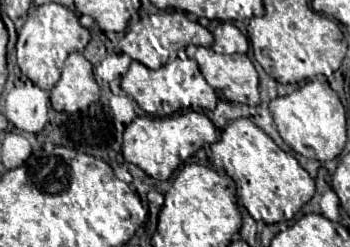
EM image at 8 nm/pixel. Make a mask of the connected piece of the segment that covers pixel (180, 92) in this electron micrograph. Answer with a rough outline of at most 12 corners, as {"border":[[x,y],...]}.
{"border":[[185,50],[151,70],[131,62],[121,88],[141,110],[213,110],[217,94]]}

